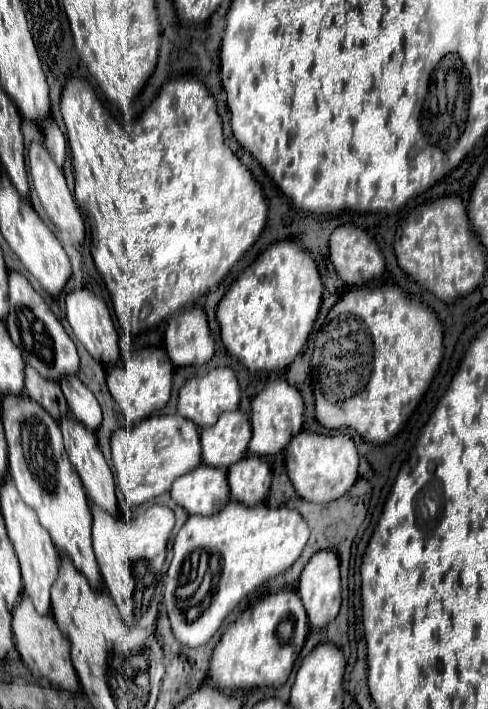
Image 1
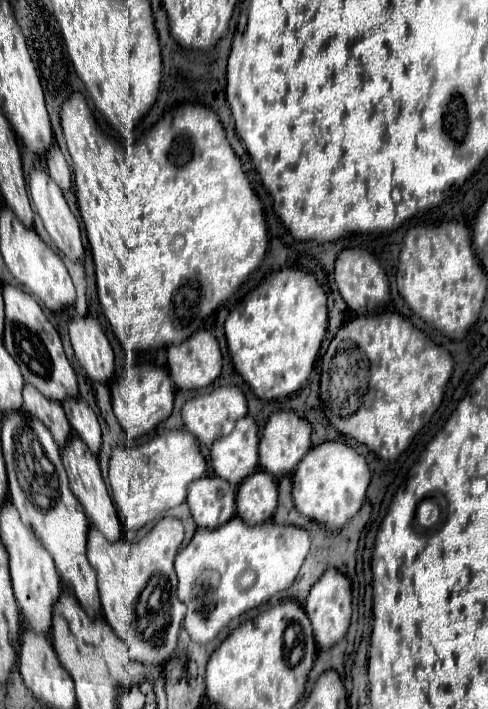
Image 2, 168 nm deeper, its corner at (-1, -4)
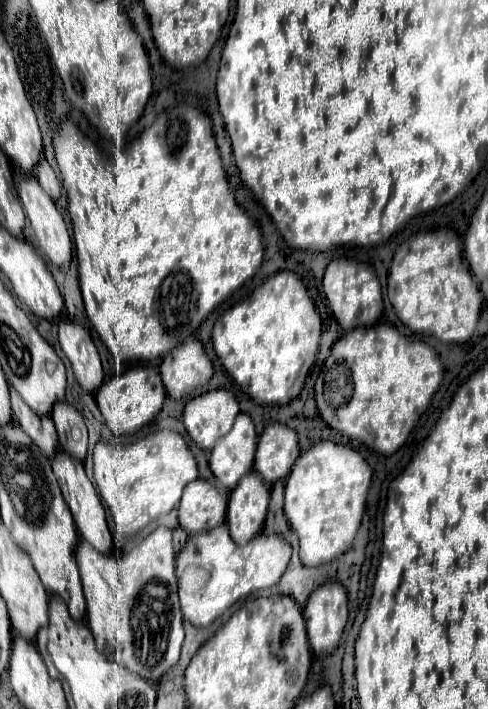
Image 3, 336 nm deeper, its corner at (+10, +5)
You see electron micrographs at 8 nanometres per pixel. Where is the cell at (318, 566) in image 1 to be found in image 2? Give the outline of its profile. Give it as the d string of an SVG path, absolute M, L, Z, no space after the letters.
M328 568L322 578L312 586L308 600L306 600L306 614L314 628L314 638L318 648L330 648L336 642L340 642L348 630L350 616L352 616L352 592L350 592L350 580L338 572L336 568Z

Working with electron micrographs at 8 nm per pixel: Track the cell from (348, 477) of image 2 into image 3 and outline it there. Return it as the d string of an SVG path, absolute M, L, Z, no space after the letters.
M331 441L315 443L303 453L285 481L285 515L299 539L299 557L305 567L331 563L351 551L367 507L371 467L353 449Z

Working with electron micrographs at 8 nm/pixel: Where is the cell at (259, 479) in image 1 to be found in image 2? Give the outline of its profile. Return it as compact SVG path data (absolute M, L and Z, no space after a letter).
M256 470L248 476L236 492L236 514L246 524L260 524L272 518L276 508L278 488L270 474Z

